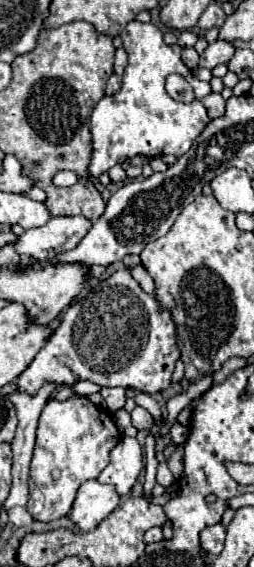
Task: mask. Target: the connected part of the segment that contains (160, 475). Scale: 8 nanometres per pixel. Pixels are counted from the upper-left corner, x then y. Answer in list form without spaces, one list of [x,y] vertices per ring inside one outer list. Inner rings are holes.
[[[159,459],[159,467],[157,467],[157,483],[163,485],[163,487],[169,487],[169,485],[173,485],[173,481],[175,481],[175,477],[173,477],[173,473],[169,471],[167,463],[165,463],[163,459]]]

